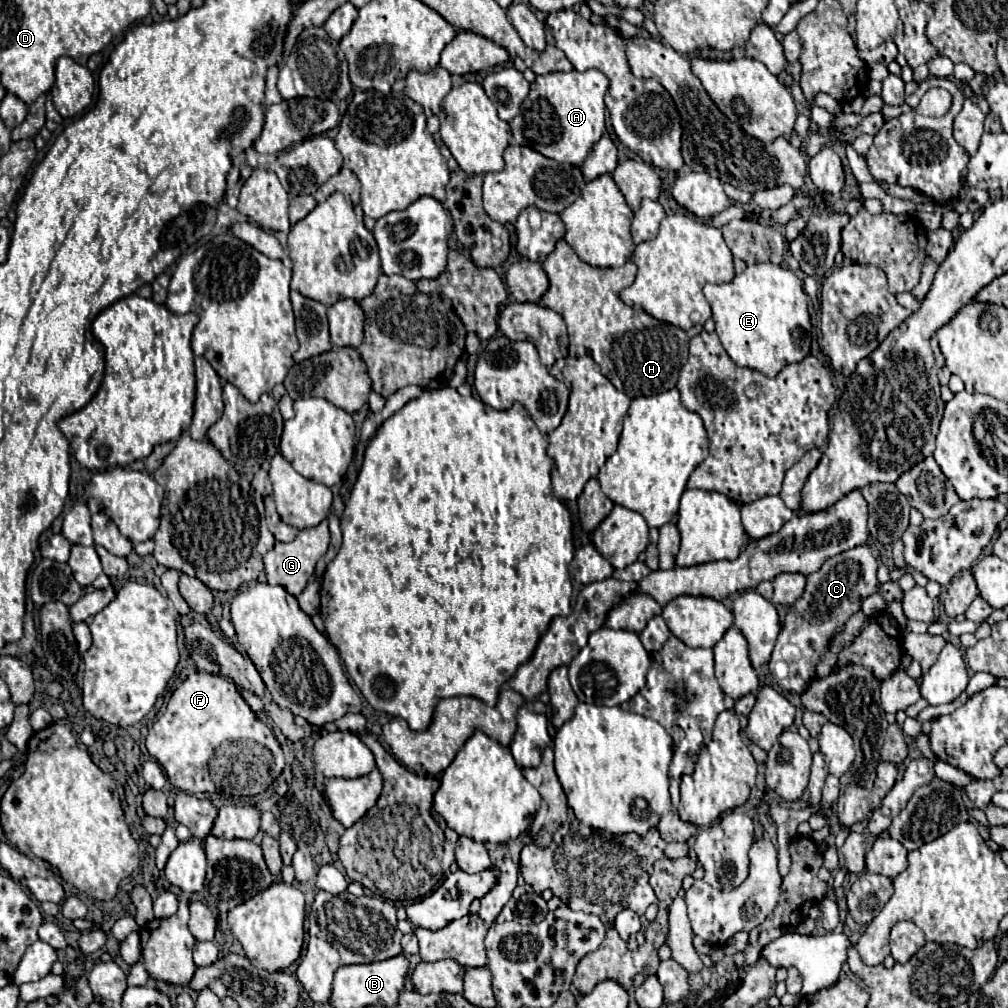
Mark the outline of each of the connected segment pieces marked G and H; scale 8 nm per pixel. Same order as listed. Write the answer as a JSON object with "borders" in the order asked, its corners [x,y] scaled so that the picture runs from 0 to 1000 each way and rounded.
{"borders":[[[[321,515],[317,521],[300,525],[296,527],[294,535],[288,539],[274,539],[268,549],[262,551],[262,564],[264,564],[264,574],[268,580],[278,580],[290,590],[298,590],[300,584],[304,582],[304,576],[312,568],[313,557],[325,547],[327,541],[327,529],[325,529],[325,515]]],[[[558,237],[538,259],[538,265],[546,277],[546,287],[536,297],[536,303],[552,309],[562,318],[565,354],[587,352],[607,382],[627,396],[671,384],[673,370],[679,358],[683,358],[685,336],[679,326],[619,303],[615,289],[627,283],[631,275],[631,263],[627,259],[621,259],[617,265],[587,265]]]]}

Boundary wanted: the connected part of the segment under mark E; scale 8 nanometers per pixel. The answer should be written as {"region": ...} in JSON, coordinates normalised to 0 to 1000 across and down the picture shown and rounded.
{"region":[[[748,261],[724,281],[698,283],[698,293],[706,305],[710,330],[732,364],[744,364],[760,374],[770,374],[780,362],[804,352],[802,293],[796,287],[796,279],[784,267]]]}

